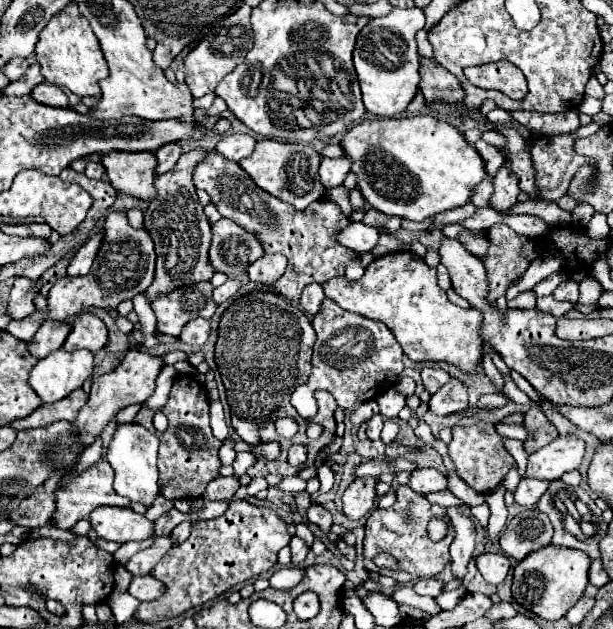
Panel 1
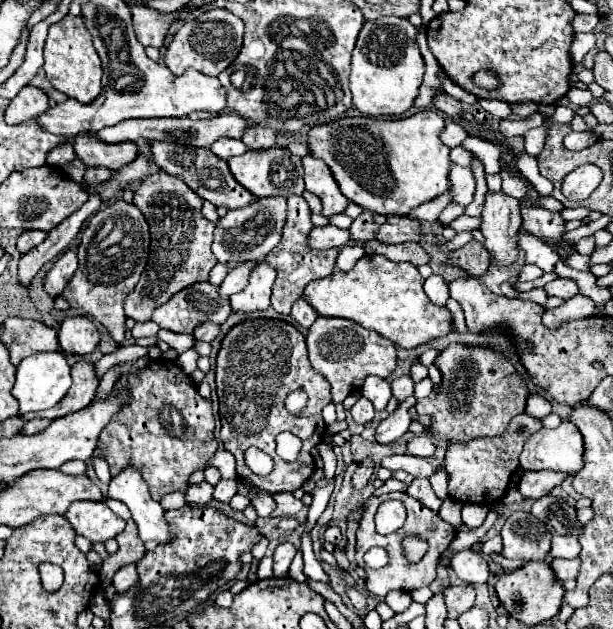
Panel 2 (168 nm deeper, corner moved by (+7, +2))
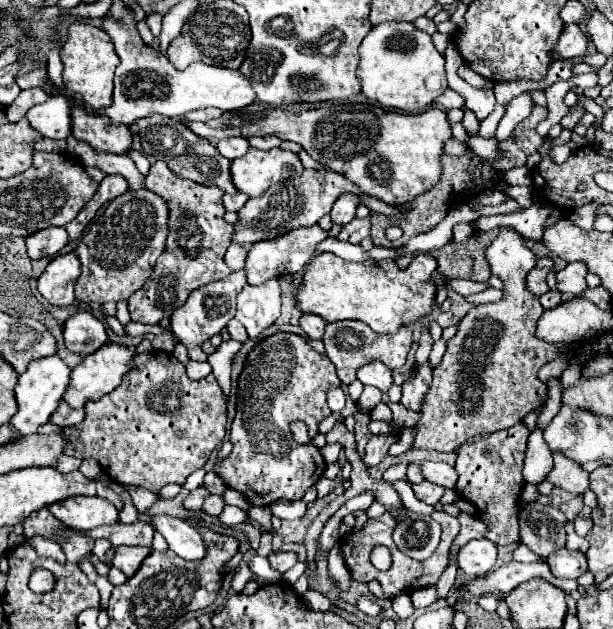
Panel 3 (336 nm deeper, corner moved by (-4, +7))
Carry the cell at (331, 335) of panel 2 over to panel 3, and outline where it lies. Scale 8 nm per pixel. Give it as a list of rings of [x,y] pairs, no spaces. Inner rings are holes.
[[[336,321],[326,325],[326,333],[324,333],[324,347],[326,347],[326,357],[332,359],[334,367],[336,367],[336,375],[338,379],[348,385],[356,379],[356,369],[372,359],[376,361],[384,361],[386,367],[390,369],[398,369],[404,365],[406,355],[410,351],[412,345],[412,331],[408,325],[402,325],[396,333],[392,335],[376,335],[366,323],[360,321]]]

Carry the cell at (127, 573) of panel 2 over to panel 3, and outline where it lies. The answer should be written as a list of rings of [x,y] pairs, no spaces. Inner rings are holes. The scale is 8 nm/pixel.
[[[116,547],[116,555],[112,559],[112,565],[118,567],[126,577],[132,577],[142,561],[150,555],[150,547]]]

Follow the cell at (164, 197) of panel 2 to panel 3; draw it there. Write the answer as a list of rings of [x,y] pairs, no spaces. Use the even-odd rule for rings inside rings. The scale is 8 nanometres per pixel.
[[[156,161],[150,167],[144,185],[146,189],[156,191],[168,201],[170,233],[166,239],[166,249],[158,257],[152,275],[146,279],[144,287],[128,299],[128,311],[132,321],[136,323],[158,325],[162,319],[170,319],[170,315],[184,305],[184,301],[194,289],[210,281],[224,279],[232,271],[224,263],[224,253],[232,243],[234,227],[224,221],[224,193],[218,187],[206,187],[190,179],[180,179],[162,161]]]

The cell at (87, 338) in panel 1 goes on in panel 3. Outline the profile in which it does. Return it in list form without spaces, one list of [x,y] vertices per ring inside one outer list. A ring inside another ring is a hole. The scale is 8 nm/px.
[[[80,311],[64,323],[64,343],[70,351],[84,357],[108,343],[108,335],[100,319],[88,311]]]

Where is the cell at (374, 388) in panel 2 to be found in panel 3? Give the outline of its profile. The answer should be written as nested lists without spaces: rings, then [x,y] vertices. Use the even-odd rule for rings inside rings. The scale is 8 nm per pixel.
[[[370,361],[364,367],[360,367],[360,371],[356,371],[356,379],[362,385],[374,385],[382,393],[386,393],[392,385],[392,371],[380,361]]]

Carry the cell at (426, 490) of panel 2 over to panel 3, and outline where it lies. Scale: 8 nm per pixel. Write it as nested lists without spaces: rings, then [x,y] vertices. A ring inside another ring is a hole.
[[[422,481],[418,485],[412,485],[412,489],[414,489],[414,495],[420,501],[428,503],[428,505],[436,505],[440,501],[440,497],[444,495],[444,487],[436,487],[434,483],[428,483],[428,481]]]

